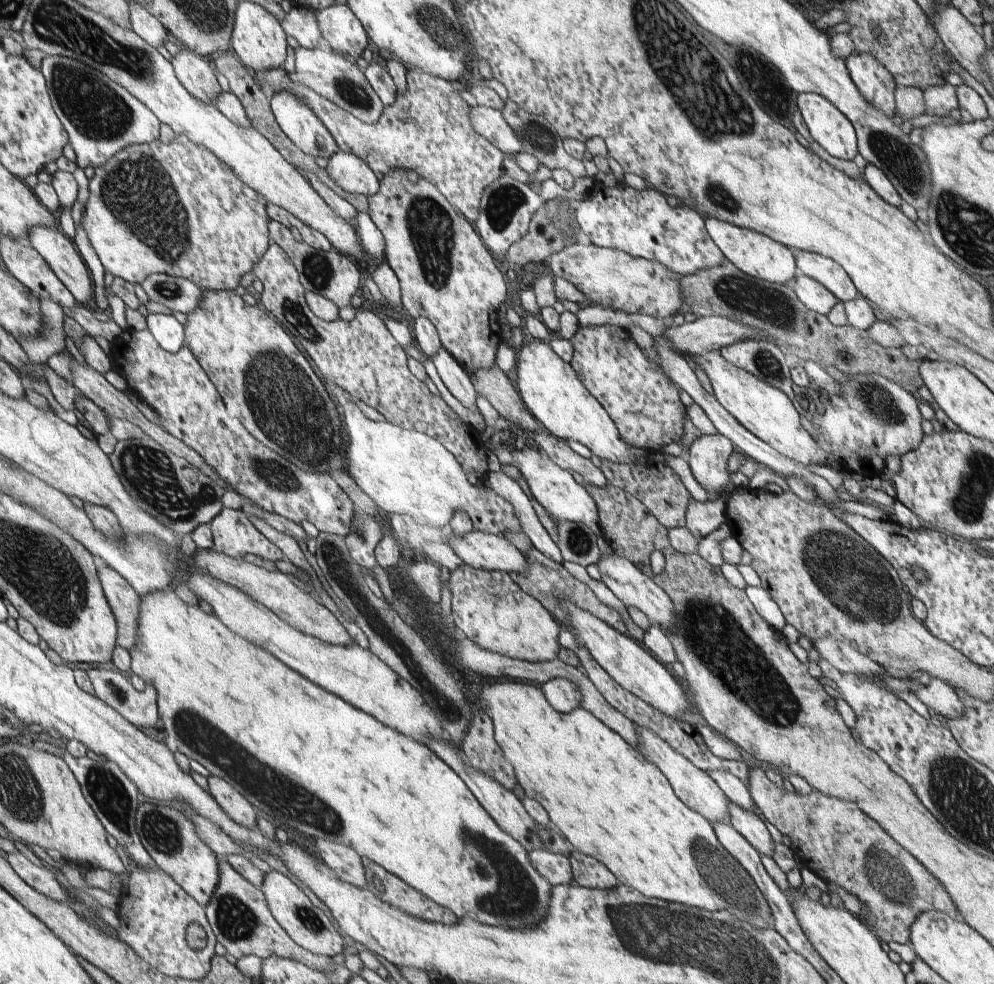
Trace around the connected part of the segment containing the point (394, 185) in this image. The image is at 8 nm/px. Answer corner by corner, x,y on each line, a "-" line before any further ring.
406,169
390,171
380,178
380,191
368,197
368,214
384,235
384,255
398,277
403,308
412,318
426,317
437,328
441,346
469,375
480,369
491,369
495,365
498,345
502,342
496,312
508,296
506,280
472,224
464,216
460,220
458,212
432,182
419,176
419,182
413,184
406,173

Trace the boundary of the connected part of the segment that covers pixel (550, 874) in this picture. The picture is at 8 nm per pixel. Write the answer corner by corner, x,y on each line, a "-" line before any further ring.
546,849
528,852
530,862
549,883
568,885
573,882
573,870
569,857
562,853
553,853

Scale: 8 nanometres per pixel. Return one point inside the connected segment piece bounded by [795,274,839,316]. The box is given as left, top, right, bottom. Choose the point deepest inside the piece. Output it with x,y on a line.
812,293

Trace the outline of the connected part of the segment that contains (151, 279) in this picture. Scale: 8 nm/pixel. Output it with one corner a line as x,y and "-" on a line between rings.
164,273
150,275
141,282
141,286
152,302
164,304
174,312
186,314
200,306
205,292
205,289
194,281

